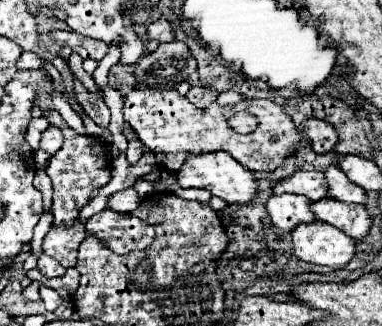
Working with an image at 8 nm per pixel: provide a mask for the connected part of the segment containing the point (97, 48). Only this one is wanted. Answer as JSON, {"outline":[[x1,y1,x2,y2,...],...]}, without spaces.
{"outline":[[53,29,47,35,53,39,53,43,71,47,71,51,79,53,83,59,101,61,105,57,105,53,107,53,107,43,95,41,95,39,89,39,89,37,83,37,83,35,75,33,75,31,59,31,59,29]]}

